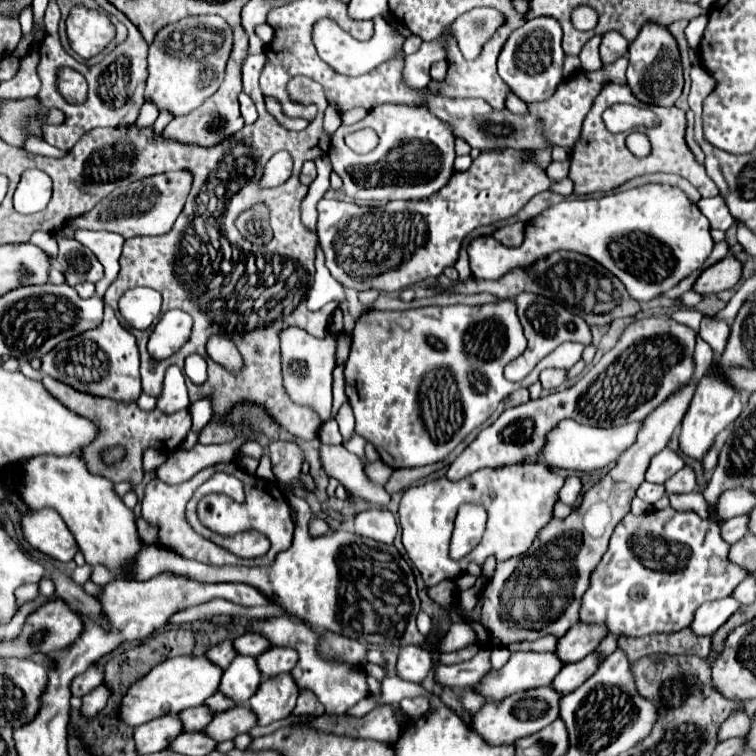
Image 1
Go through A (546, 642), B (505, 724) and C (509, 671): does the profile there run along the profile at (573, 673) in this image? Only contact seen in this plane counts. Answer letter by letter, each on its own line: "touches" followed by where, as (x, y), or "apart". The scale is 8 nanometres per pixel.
A: apart
B: touches (557, 689)
C: touches (557, 674)

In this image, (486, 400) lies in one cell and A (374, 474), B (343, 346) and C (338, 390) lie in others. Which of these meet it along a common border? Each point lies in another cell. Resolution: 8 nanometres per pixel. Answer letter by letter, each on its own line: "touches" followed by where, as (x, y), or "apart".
A: touches (387, 464)
B: touches (349, 350)
C: touches (345, 383)

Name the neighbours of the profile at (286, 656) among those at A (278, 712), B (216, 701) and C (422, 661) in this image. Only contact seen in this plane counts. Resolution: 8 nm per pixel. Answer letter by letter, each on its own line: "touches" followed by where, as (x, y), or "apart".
A: touches (277, 675)
B: apart
C: apart

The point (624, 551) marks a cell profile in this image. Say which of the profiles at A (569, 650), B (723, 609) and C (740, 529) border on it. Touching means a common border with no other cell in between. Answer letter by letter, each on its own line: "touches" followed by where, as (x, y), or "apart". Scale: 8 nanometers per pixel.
A: touches (596, 622)
B: touches (704, 603)
C: touches (722, 537)

